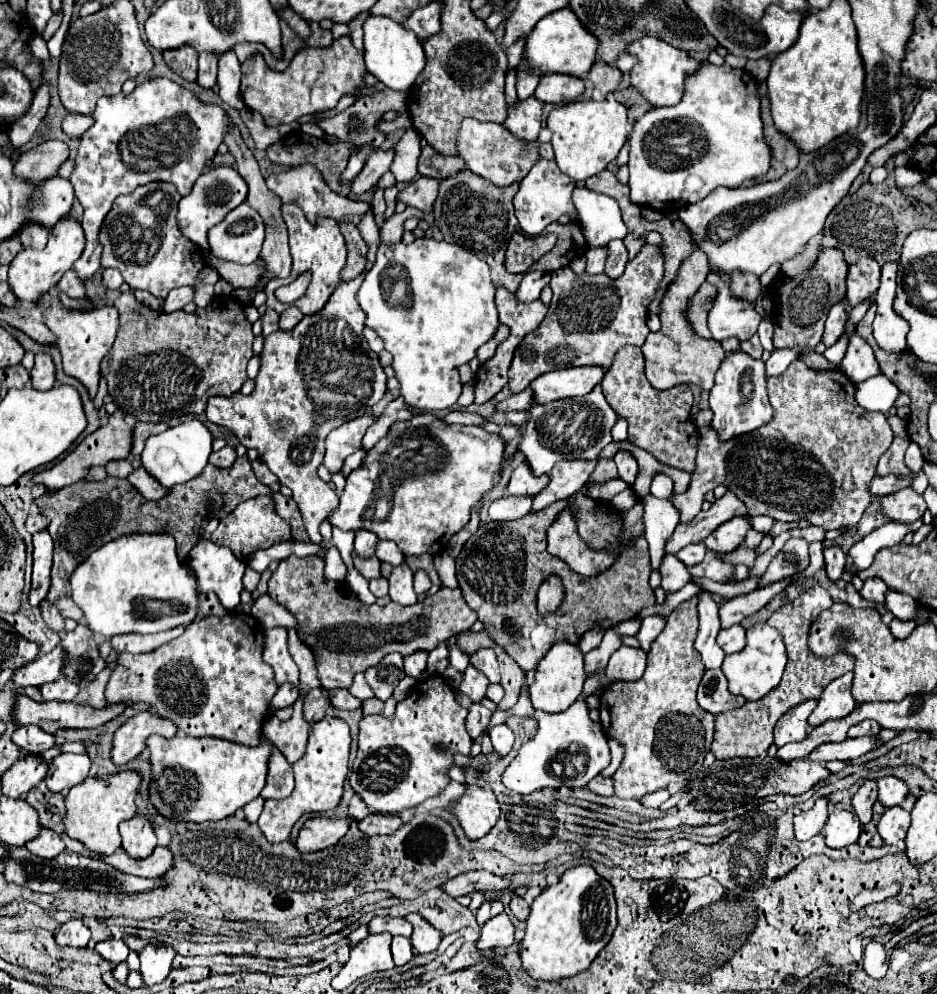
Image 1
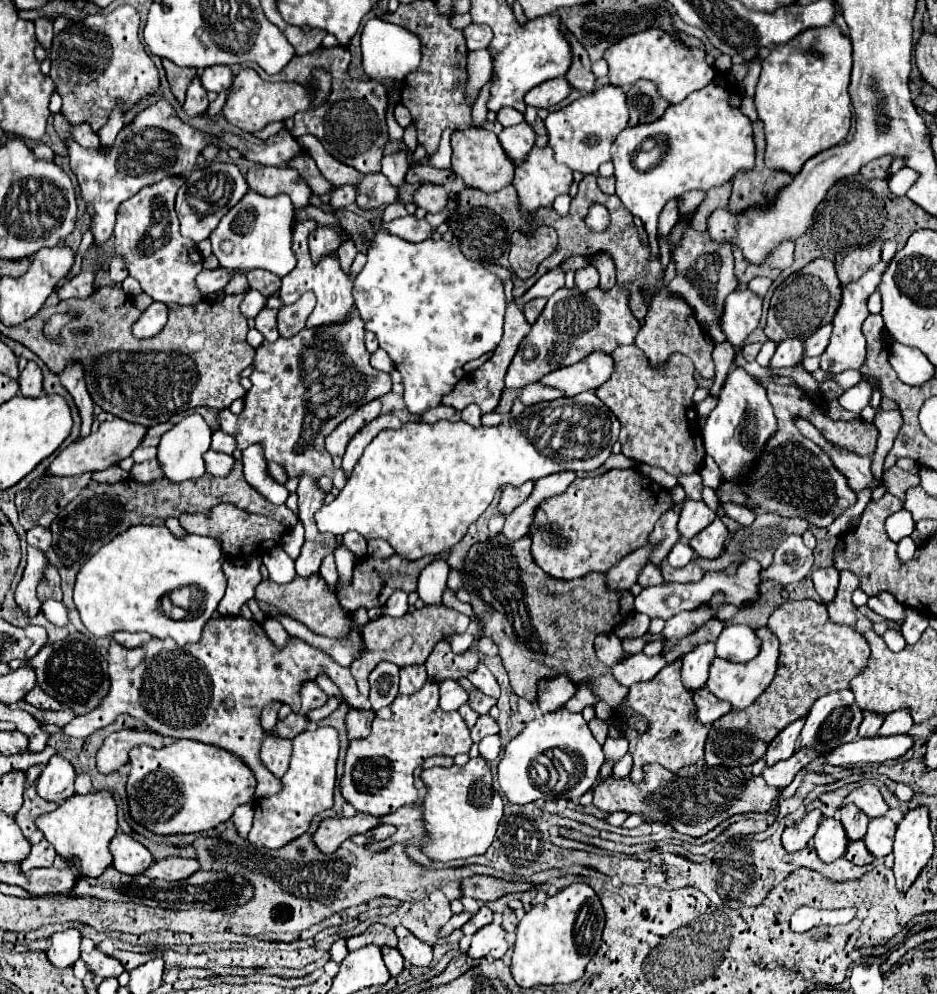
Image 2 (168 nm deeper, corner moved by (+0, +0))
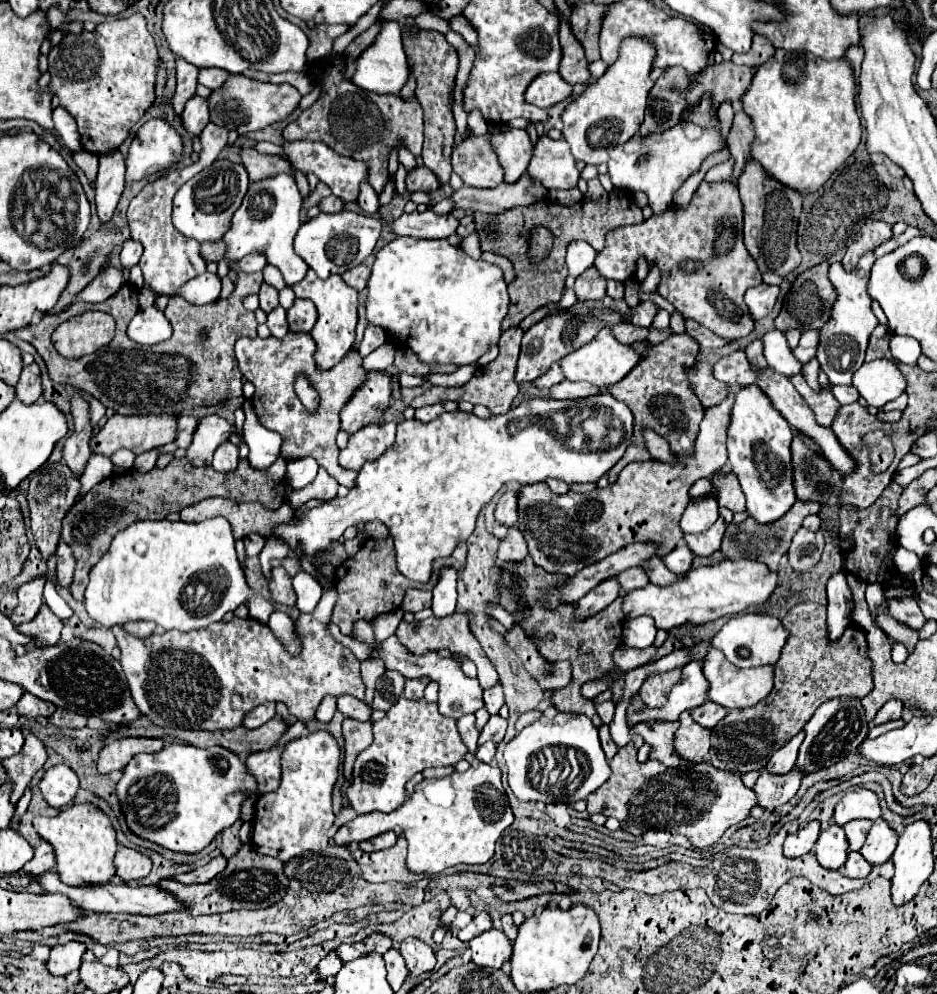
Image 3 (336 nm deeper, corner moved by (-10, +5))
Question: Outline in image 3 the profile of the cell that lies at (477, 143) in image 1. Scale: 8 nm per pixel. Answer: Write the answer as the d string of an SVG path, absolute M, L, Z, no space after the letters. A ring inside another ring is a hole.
M469 136L453 150L453 172L465 186L495 188L503 182L503 168L497 162L487 136Z

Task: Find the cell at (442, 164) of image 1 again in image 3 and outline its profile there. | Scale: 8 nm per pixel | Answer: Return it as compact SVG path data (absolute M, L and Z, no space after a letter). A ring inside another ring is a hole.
M419 166L415 170L411 170L405 178L405 186L407 186L407 192L413 194L417 190L421 192L435 192L439 188L439 180L435 178L435 174L431 170L427 170L425 166Z

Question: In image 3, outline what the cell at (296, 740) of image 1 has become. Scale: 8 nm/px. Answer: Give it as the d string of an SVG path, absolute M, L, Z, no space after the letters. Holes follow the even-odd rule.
M269 748L263 752L253 752L247 756L247 772L257 782L257 792L267 794L279 788L281 780L281 752L283 748Z

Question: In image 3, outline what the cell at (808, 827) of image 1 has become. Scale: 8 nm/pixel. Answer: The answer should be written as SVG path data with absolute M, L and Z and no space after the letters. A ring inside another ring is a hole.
M809 822L807 826L799 828L795 834L789 834L783 844L783 854L787 858L799 858L803 854L809 854L817 842L819 836L819 822Z

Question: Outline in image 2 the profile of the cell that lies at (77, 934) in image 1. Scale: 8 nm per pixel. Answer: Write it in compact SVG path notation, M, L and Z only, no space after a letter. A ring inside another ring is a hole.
M65 929L51 935L51 947L47 949L47 957L55 967L73 965L81 955L81 933L77 929Z

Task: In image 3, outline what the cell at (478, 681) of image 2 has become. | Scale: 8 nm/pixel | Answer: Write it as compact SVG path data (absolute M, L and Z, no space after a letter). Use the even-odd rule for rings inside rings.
M497 684L495 688L491 690L485 690L483 692L483 700L485 700L485 708L491 716L495 716L499 712L499 708L503 706L503 686Z

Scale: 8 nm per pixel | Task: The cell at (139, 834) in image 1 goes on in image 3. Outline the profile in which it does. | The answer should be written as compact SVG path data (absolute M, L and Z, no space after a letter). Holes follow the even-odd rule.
M119 846L117 854L115 854L115 874L123 880L123 882L131 882L131 880L141 880L149 874L151 870L151 860L147 856L143 856L137 850Z

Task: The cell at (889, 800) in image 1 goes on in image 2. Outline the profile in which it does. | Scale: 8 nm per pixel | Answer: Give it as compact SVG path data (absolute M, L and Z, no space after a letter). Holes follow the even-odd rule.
M865 783L865 785L857 787L855 791L851 791L847 795L847 799L843 801L843 805L847 805L847 803L855 803L869 817L881 817L889 811L889 805L885 803L883 795L879 793L879 789L873 783Z

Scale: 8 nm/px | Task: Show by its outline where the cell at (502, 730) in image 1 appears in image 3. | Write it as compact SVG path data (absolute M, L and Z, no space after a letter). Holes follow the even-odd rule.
M487 742L483 746L477 748L477 760L479 762L485 762L485 764L495 764L495 744L493 742Z

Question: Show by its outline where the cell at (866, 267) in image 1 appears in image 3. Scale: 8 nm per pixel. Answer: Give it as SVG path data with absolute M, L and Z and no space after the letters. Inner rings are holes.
M867 220L867 224L861 226L859 234L853 238L853 242L847 248L847 254L843 258L843 268L851 270L855 268L857 260L867 252L873 250L877 244L885 242L891 238L891 226L887 222L879 222L879 220Z

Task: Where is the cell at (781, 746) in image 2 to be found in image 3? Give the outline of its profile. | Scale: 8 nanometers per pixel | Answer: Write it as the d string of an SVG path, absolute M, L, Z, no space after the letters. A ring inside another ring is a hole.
M799 732L797 736L793 736L783 748L779 748L767 762L767 770L771 774L787 774L795 768L795 758L799 752L799 746L803 742L803 732Z

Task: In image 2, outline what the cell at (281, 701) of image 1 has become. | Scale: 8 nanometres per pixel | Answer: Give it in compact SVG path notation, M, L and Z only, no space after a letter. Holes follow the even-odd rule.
M271 703L263 709L261 713L261 727L265 731L271 731L277 725L277 711L279 711L279 703Z

